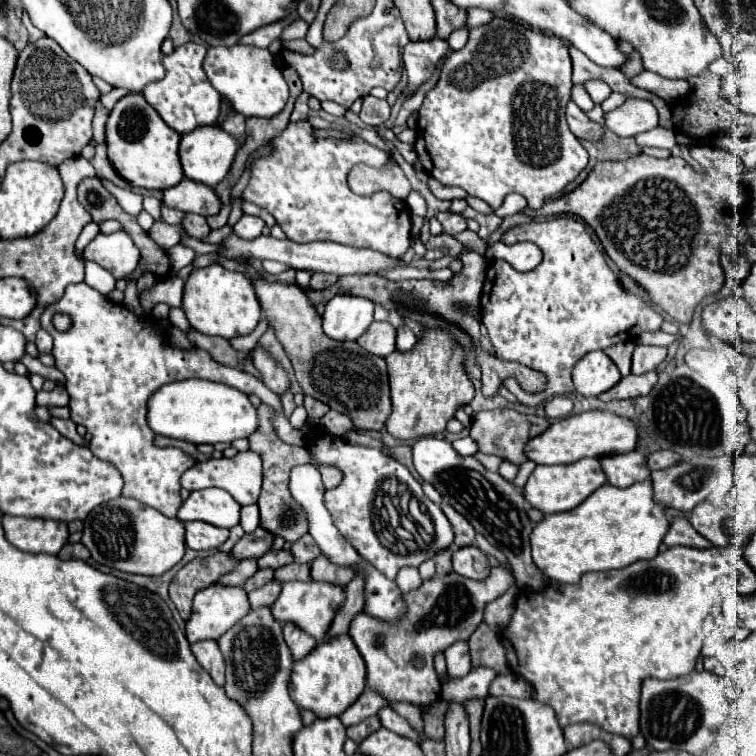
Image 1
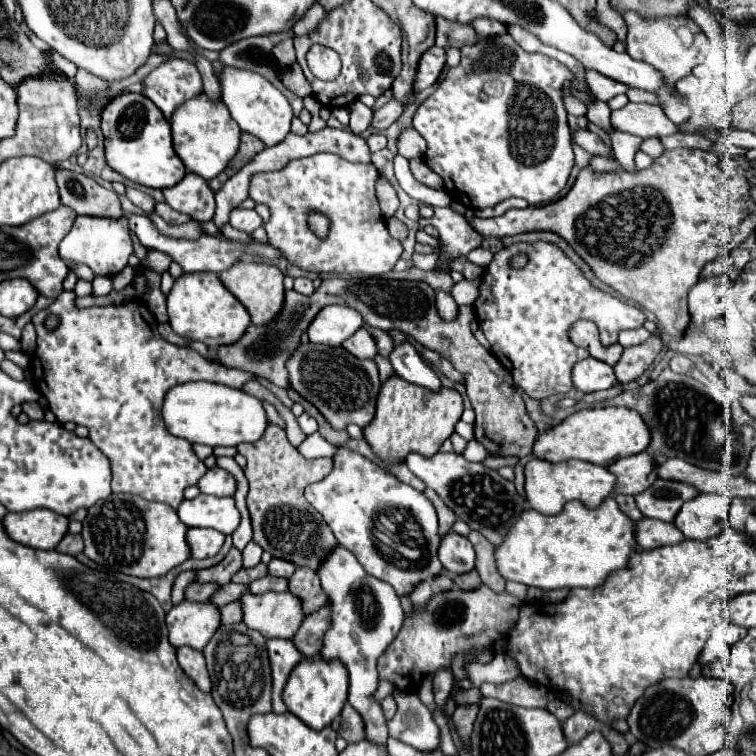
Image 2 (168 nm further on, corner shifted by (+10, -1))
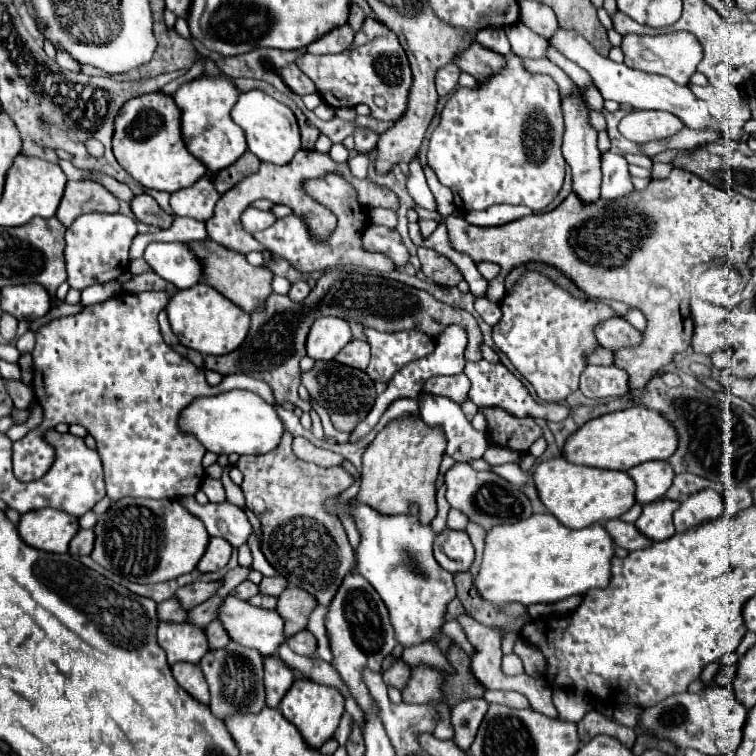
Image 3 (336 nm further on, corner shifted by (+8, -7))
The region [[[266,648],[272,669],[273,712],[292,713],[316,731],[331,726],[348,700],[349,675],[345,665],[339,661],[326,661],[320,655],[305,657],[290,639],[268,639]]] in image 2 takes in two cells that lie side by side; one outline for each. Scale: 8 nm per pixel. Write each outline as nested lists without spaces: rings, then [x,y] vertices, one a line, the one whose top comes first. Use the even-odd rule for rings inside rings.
[[[268,639],[266,648],[269,653],[269,662],[272,669],[272,707],[277,714],[287,713],[286,704],[282,701],[282,690],[286,686],[288,676],[295,670],[295,665],[300,663],[304,654],[297,650],[296,645],[290,639]]]
[[[321,656],[305,657],[295,665],[282,690],[282,701],[289,713],[302,720],[305,725],[320,731],[329,727],[339,718],[344,704],[348,700],[348,669],[339,661],[326,661]]]

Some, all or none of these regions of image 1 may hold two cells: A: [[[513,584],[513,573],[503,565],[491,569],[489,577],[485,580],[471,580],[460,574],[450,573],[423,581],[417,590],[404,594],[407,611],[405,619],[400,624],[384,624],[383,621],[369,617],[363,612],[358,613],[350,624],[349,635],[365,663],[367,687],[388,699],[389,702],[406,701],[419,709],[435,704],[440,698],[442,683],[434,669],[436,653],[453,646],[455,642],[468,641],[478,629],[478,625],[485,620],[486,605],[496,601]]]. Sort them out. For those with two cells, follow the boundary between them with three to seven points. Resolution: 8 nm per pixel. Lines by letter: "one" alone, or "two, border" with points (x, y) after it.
A: one

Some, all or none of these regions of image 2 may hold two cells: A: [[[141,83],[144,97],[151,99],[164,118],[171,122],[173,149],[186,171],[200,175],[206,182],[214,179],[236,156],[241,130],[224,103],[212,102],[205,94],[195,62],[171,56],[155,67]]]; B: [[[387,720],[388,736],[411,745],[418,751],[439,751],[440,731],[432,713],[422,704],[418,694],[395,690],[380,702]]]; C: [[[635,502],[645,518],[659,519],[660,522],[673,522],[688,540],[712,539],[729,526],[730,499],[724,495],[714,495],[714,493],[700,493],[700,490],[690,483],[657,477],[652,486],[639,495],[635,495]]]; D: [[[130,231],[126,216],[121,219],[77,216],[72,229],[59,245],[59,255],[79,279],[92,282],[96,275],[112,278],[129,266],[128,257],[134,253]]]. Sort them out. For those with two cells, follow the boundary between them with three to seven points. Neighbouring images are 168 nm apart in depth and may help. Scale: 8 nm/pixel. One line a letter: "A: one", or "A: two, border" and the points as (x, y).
A: two, border (204, 94), (199, 94), (184, 102), (171, 115), (171, 122)
B: two, border (394, 694), (397, 709), (387, 720)
C: two, border (699, 494), (686, 500), (681, 505), (673, 521)
D: two, border (69, 266), (76, 262), (85, 264), (95, 276)

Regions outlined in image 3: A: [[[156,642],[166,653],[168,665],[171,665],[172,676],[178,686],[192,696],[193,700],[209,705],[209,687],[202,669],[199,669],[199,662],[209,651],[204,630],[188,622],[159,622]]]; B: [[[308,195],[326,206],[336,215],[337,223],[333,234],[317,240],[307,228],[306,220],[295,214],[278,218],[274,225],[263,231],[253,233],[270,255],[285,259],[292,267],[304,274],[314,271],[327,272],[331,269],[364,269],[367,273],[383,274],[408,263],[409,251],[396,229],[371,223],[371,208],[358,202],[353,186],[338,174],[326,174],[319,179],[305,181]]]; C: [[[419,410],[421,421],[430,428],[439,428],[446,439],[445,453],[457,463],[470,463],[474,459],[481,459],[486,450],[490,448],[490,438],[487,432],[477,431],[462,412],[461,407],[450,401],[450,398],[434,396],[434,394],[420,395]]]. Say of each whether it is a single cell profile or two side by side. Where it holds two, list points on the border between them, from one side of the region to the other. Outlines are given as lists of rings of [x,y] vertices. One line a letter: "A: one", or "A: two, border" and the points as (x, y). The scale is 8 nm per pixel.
A: two, border (198, 664), (178, 661), (171, 666)
B: two, border (371, 223), (361, 234), (361, 245), (370, 251), (382, 252), (395, 267)
C: one

